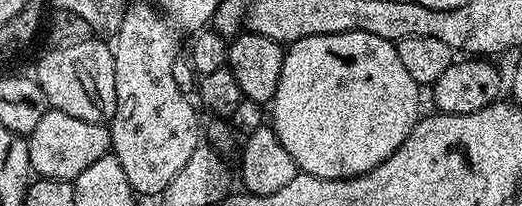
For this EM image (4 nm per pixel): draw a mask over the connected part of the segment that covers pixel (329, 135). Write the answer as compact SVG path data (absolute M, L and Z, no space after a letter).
M342 31L332 35L314 35L299 39L296 43L290 44L283 52L283 64L281 65L281 81L277 81L277 91L273 93L269 104L269 126L277 133L277 141L285 145L289 157L293 157L296 168L304 175L316 175L322 179L352 179L354 175L363 175L371 171L385 157L389 156L399 147L401 141L415 128L415 124L421 118L419 111L420 84L409 77L405 65L401 65L401 57L397 57L395 43L390 39L373 37L373 33L364 31Z

